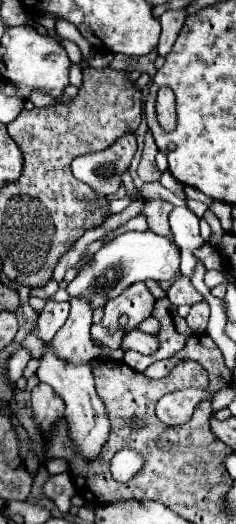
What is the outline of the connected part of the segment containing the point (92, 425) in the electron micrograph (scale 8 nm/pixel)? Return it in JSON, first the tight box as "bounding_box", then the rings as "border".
{"bounding_box":[37,344,109,462],"border":[[[49,344],[43,346],[43,354],[41,354],[39,362],[41,362],[41,366],[37,370],[37,378],[41,382],[49,384],[65,402],[65,420],[69,424],[67,426],[69,440],[71,440],[75,452],[83,460],[91,460],[91,462],[97,460],[101,454],[101,448],[109,440],[109,416],[107,416],[103,400],[95,392],[91,366],[89,364],[73,366],[73,364],[65,364],[63,360],[57,360],[57,356],[53,356],[53,350]]]}

